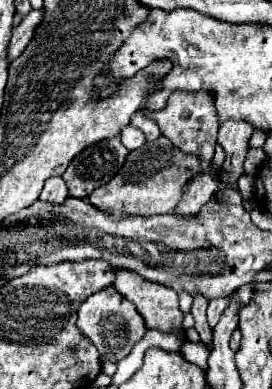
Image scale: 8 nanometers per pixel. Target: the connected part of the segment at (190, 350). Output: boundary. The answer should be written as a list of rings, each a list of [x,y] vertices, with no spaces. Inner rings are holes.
[[[185,342],[183,344],[183,354],[189,362],[201,366],[203,370],[207,370],[207,358],[209,358],[209,346],[205,342]]]

